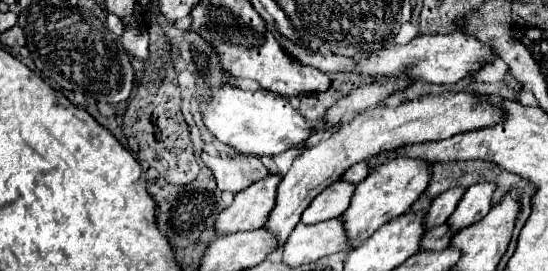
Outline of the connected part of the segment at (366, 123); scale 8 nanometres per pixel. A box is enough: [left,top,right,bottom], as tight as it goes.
[266,93,504,243]

